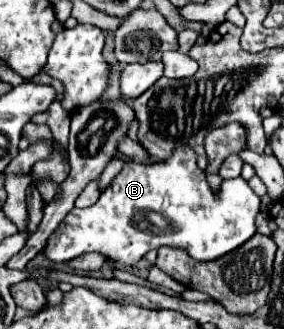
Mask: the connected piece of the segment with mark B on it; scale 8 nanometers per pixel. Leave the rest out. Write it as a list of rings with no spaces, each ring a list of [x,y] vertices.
[[[180,147],[172,153],[172,157],[154,163],[154,165],[134,165],[126,163],[122,171],[114,177],[110,187],[100,195],[100,199],[86,209],[74,209],[66,215],[66,219],[58,225],[58,229],[50,235],[44,255],[50,261],[66,263],[84,253],[102,253],[106,259],[134,265],[138,263],[150,249],[158,249],[162,245],[184,249],[196,261],[214,261],[232,249],[244,245],[254,233],[254,219],[260,211],[258,195],[248,187],[248,183],[238,177],[222,183],[220,193],[214,193],[206,181],[206,173],[196,165],[196,153],[188,147]]]

